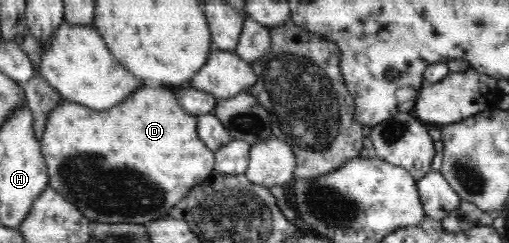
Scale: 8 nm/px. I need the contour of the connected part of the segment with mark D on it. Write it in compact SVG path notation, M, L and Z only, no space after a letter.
M146 87L146 91L132 93L114 108L102 112L62 101L50 111L41 138L49 186L72 202L90 222L148 225L169 217L168 211L215 172L215 153L198 135L197 116L185 112L176 99L168 89Z

